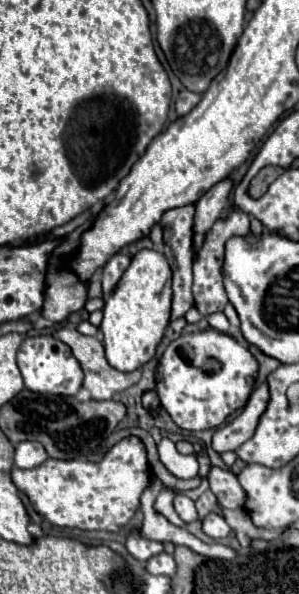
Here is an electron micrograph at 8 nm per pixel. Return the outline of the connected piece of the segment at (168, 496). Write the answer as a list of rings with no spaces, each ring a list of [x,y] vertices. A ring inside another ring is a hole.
[[[165,488],[165,490],[157,496],[155,506],[157,506],[157,514],[165,516],[171,524],[175,524],[175,526],[185,526],[185,522],[181,522],[179,514],[173,510],[173,492],[171,492],[171,490]]]

